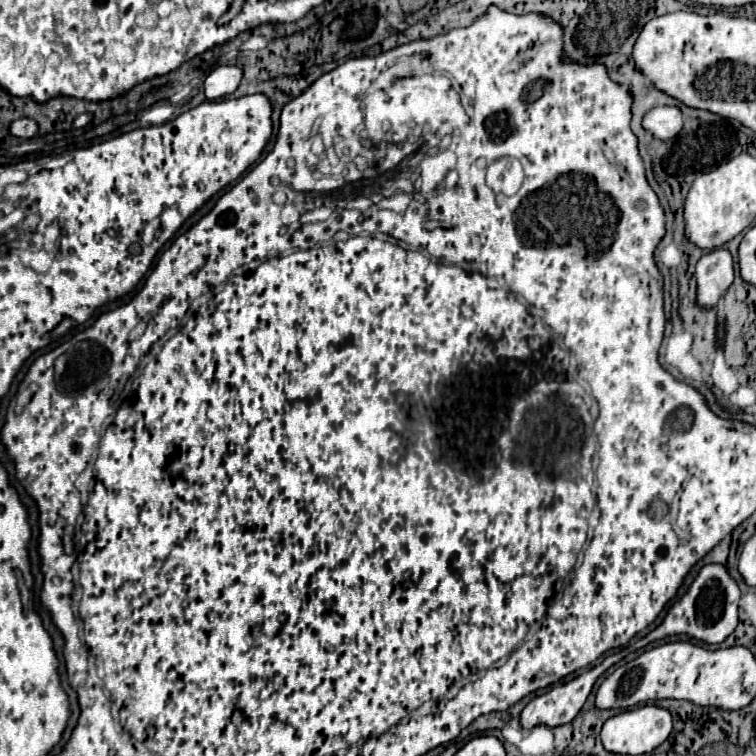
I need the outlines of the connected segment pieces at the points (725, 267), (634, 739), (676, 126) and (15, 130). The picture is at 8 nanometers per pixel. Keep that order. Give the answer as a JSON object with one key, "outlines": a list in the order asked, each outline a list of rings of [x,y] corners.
{"outlines":[[[[713,249],[705,253],[697,263],[697,299],[699,305],[709,309],[719,303],[719,297],[733,283],[735,263],[727,249]]],[[[643,705],[643,707],[623,711],[621,715],[609,717],[601,729],[601,741],[607,751],[643,755],[643,753],[651,753],[657,745],[661,745],[671,735],[671,731],[673,731],[673,721],[667,709],[659,705]]],[[[675,105],[667,107],[655,107],[643,117],[643,127],[653,137],[659,139],[671,139],[675,137],[683,127],[683,113]]],[[[28,117],[20,118],[11,125],[11,135],[17,138],[29,139],[37,135],[38,124],[31,121]]]]}

